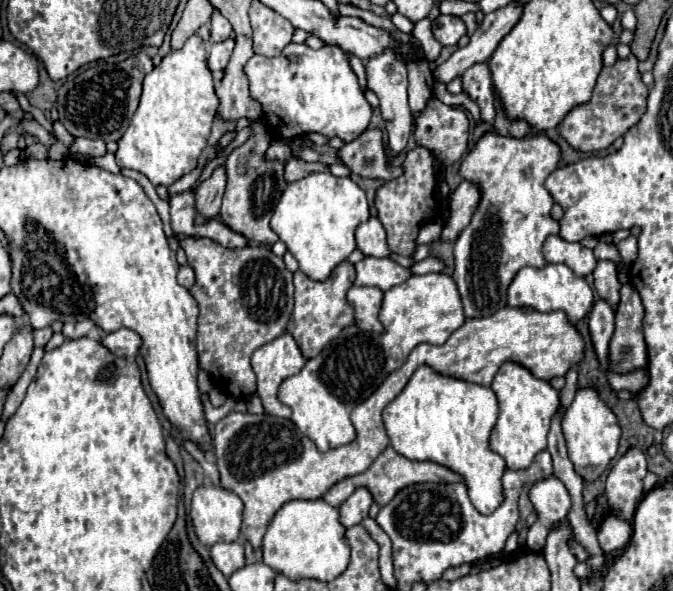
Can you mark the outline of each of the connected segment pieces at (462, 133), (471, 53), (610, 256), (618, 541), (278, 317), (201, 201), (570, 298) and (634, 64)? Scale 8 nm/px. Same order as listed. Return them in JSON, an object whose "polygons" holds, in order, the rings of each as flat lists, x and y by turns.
{"polygons":[[[434,96,428,98,426,108,414,116,414,142,426,146,446,166,460,162,462,156,468,152,468,130,470,130,468,114,462,108,440,102]],[[510,2,504,8,498,8,484,16,484,22,470,36,470,44,458,48,444,64,434,70,434,76,440,82,450,82,456,76,462,76,466,68,476,62,486,62,496,50,498,42,514,28,522,14,522,6,518,2]],[[598,242,598,246,594,248,594,256,596,256,598,260,612,260,614,264,622,266,622,258,620,258,620,254,618,254,618,250,616,250,614,244]],[[608,516,604,524,598,530,598,542,604,554,612,554,616,550,622,550,632,534,632,526,616,516]],[[184,238,180,246,188,256,188,266,196,272,196,282,190,288,190,294,194,296,200,308,198,340,196,340,200,368,204,368,210,374,212,382,218,388,222,388,228,396,248,400,256,392,256,376,250,366,252,352,286,332,294,300,292,272,286,270,282,258,272,254,268,246,244,246,228,250,208,238]],[[218,166,208,180,202,182,202,186,196,190,196,224,210,222,218,216,220,200,224,194,224,166]],[[546,264,544,268,522,268,508,288,508,306,530,308,536,312,562,310,570,324,578,324,592,308,594,292,584,278,578,278,566,264]],[[632,54,628,58,618,58,612,66,602,68,592,98,586,104,572,108,564,116,560,124,560,136,578,152,606,150,618,136,622,136,642,118,646,112,646,100,648,86,640,80,638,60]]]}

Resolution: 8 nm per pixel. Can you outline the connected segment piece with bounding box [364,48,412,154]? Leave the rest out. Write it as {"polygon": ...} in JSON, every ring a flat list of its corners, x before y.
{"polygon":[[386,48,378,56,372,56,366,60,366,78,368,78,368,88,378,96,380,100,380,112,386,122,386,132,390,138,390,154,400,154,406,148,406,142,412,134,412,112,408,106,408,96,406,96,406,64,396,58,396,54]]}

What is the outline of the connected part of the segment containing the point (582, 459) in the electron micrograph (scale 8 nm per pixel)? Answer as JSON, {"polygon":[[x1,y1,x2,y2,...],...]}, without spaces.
{"polygon":[[586,388,586,390,576,392,574,402,568,406,568,410,564,414,562,430,564,430,566,444,568,444,568,456,574,464,576,474,586,482,598,480,602,476,602,472,608,468,610,460,618,452,620,426,618,426,616,416,612,414,612,410,598,398,596,390]]}

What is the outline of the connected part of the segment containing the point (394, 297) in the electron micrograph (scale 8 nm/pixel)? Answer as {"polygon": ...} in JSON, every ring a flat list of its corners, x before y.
{"polygon":[[448,274,410,276,404,284,398,284,384,294,380,308,380,322,386,328,384,334,364,334,358,326,346,328,328,348,324,348,324,352,308,360,296,376,290,376,280,384,278,400,290,406,290,420,320,452,350,444,356,438,356,430,350,422,354,406,364,402,380,386,386,374,404,364,406,356,418,344,444,344,464,320,456,282]]}

